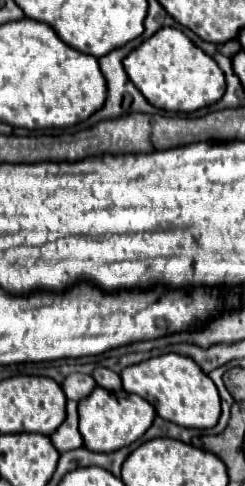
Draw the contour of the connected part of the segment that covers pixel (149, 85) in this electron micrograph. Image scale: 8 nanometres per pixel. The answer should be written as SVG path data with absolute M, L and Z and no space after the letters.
M161 28L123 60L125 72L149 104L171 112L193 112L217 102L225 92L225 76L217 62L175 28Z

